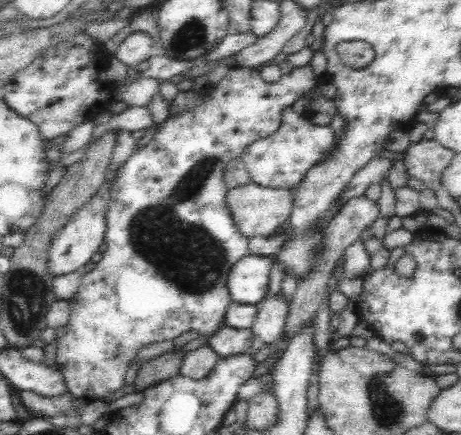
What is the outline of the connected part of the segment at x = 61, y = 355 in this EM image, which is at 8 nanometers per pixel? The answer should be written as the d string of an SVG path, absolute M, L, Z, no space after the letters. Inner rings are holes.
M310 64L294 68L290 75L282 75L282 79L275 84L267 84L260 75L260 72L252 69L235 67L229 69L225 78L214 87L210 87L208 94L203 94L205 100L196 110L184 112L176 118L167 118L156 131L148 144L141 146L137 151L124 162L120 172L114 180L109 190L109 201L105 212L105 233L103 242L106 243L106 250L102 253L96 267L87 271L81 277L80 288L75 292L75 296L69 300L71 314L69 321L60 328L56 328L56 341L59 342L56 350L55 363L57 369L63 374L64 382L68 387L68 392L72 393L76 399L103 400L110 394L118 392L125 385L126 372L133 364L134 358L150 344L162 342L163 340L174 340L183 332L194 330L199 335L207 335L216 332L222 326L224 313L231 304L231 294L229 293L228 280L230 270L243 256L248 254L249 238L242 235L232 219L230 209L226 204L226 194L229 188L225 185L225 167L236 158L241 157L250 144L256 140L270 136L281 123L282 111L290 107L298 98L303 97L312 88L318 88L321 79L314 75Z

